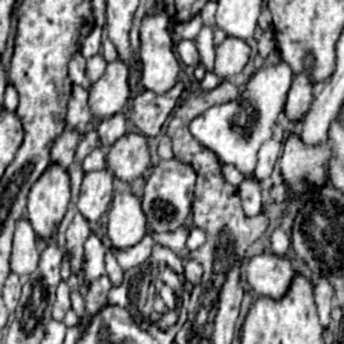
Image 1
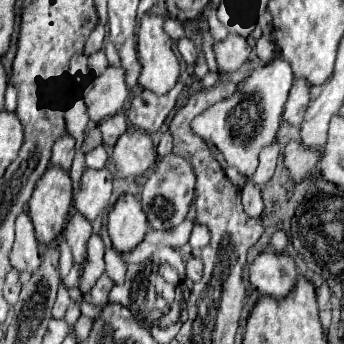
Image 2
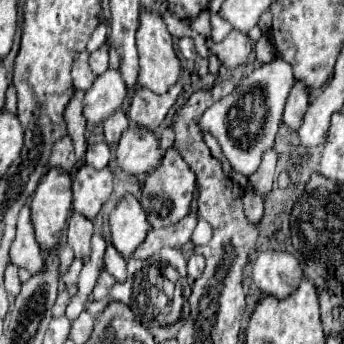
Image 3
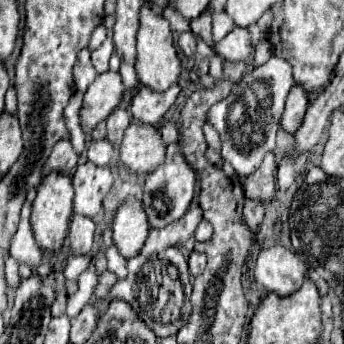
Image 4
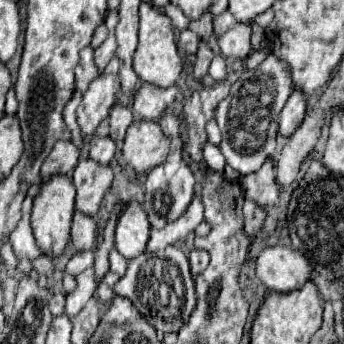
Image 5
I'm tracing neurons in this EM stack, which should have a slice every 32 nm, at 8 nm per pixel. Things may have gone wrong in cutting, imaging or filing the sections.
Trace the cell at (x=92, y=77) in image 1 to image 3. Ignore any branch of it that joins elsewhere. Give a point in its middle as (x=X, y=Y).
(x=99, y=61)

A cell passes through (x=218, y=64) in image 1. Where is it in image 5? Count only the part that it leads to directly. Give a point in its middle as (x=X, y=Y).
(x=235, y=44)

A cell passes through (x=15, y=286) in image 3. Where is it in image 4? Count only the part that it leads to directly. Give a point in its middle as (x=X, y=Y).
(x=12, y=268)

